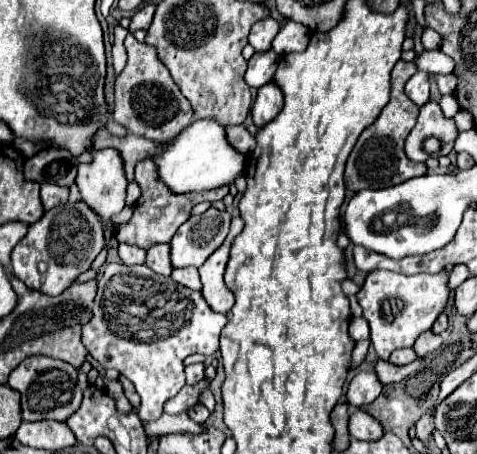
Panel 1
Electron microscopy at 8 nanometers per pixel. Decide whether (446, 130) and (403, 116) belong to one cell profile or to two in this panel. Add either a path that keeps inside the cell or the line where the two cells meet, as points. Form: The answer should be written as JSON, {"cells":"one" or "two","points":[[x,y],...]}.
{"cells":"two","points":[[419,108],[416,126],[410,131],[405,142],[405,152],[408,159],[415,162],[425,162]]}

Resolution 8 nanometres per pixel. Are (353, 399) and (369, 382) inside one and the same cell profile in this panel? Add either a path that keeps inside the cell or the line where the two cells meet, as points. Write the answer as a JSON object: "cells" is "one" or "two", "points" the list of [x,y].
{"cells":"one","points":[[358,389]]}

